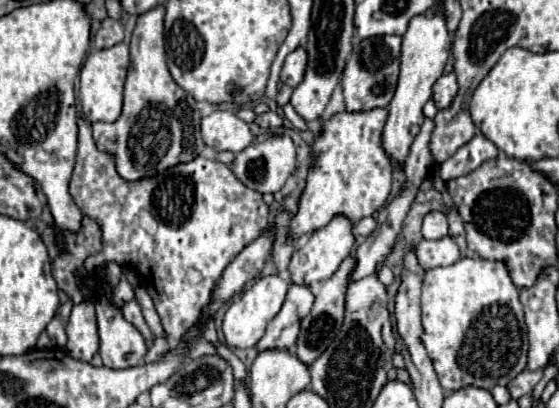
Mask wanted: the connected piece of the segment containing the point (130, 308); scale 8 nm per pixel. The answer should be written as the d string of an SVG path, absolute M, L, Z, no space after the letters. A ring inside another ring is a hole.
M132 299L130 303L126 303L124 307L122 307L122 313L124 313L124 317L126 317L126 321L130 321L142 335L144 335L144 339L148 341L148 343L152 343L154 341L154 335L150 333L150 329L148 329L148 325L146 325L146 321L144 321L144 315L142 315L142 309L140 309L140 305L138 305L138 301L136 299Z

